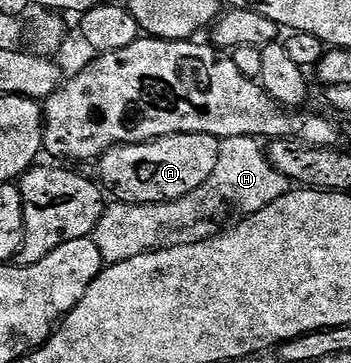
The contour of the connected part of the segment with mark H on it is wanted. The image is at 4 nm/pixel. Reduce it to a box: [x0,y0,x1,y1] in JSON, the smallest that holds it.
[90,135,289,264]

